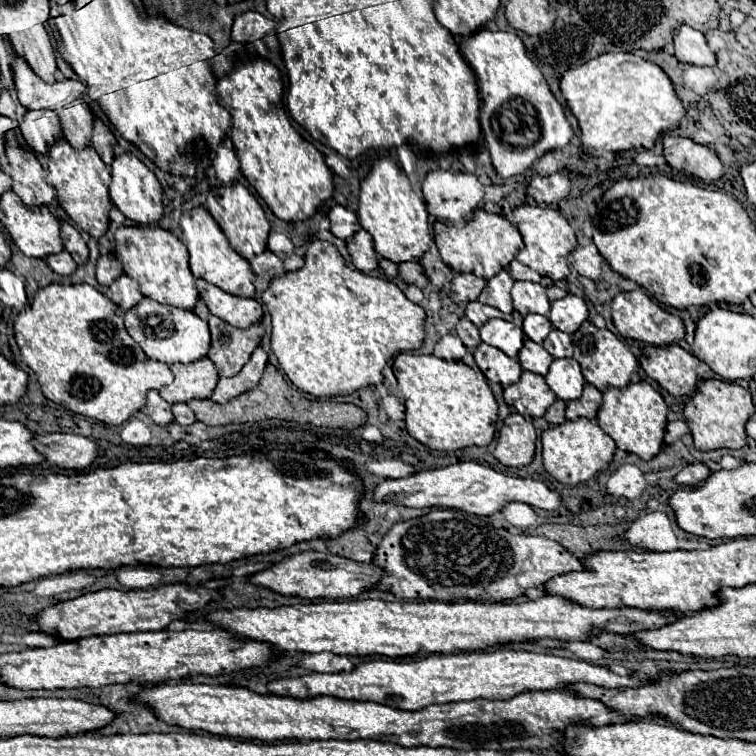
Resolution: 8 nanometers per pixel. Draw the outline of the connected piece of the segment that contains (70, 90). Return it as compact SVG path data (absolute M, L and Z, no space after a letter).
M17 57L13 61L13 81L17 97L25 109L61 109L71 101L79 99L85 91L80 80L64 79L55 83L45 83L33 73L25 59Z

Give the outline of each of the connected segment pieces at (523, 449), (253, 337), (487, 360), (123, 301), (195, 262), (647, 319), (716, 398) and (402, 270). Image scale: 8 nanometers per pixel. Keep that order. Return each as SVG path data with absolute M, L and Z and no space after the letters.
M513 413L503 421L493 455L507 467L529 465L535 453L535 439L533 423L519 413Z
M199 299L195 309L193 309L201 319L209 323L211 331L211 349L209 349L209 359L215 363L219 375L223 377L233 377L241 371L241 367L249 361L253 349L259 345L263 337L263 327L259 323L239 329L233 327L219 317L215 317L207 305Z
M481 343L481 347L477 347L477 351L473 351L475 363L477 367L483 371L483 375L489 381L501 383L503 387L517 383L521 377L521 365L517 359L507 357L503 351L499 351L497 347L491 347L487 343Z
M121 275L121 277L117 277L113 281L113 285L109 287L109 297L123 311L135 307L143 299L143 295L139 291L139 285L131 277L127 277L127 275Z
M195 207L181 215L181 243L189 251L191 273L199 279L205 279L227 293L239 297L255 297L255 273L247 259L243 259L227 241L219 223L211 217L205 207Z
M635 289L635 291L627 291L627 293L619 293L615 299L613 299L613 305L611 305L611 317L613 317L613 325L615 329L625 337L625 339L635 339L635 341L645 341L645 343L651 343L651 345L669 345L669 343L675 343L679 339L685 337L685 327L683 327L683 321L661 309L645 291L641 289Z
M707 379L703 381L691 399L685 405L685 421L691 429L695 449L697 451L713 451L713 449L743 449L745 447L745 423L753 415L755 405L751 401L751 393L731 381L723 379Z
M405 261L405 263L401 263L399 265L399 277L405 283L413 283L413 285L417 285L421 289L427 285L427 277L425 277L425 271L419 265L419 261Z

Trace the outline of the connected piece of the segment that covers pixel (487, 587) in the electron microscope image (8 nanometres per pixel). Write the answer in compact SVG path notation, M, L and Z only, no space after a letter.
M435 509L423 517L415 517L409 521L395 523L383 541L377 545L373 565L379 565L385 575L381 577L381 585L387 587L399 599L437 599L437 601L513 601L525 593L529 587L541 589L549 579L557 575L565 575L569 571L581 571L583 563L569 555L559 543L553 543L545 537L517 533L513 535L507 529L495 529L485 519L477 515L469 515L453 509Z

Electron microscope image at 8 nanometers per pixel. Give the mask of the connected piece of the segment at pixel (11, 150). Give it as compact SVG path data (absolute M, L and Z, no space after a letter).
M7 147L7 175L13 179L13 191L25 205L49 205L55 199L55 189L45 181L47 173L35 153L21 147Z

